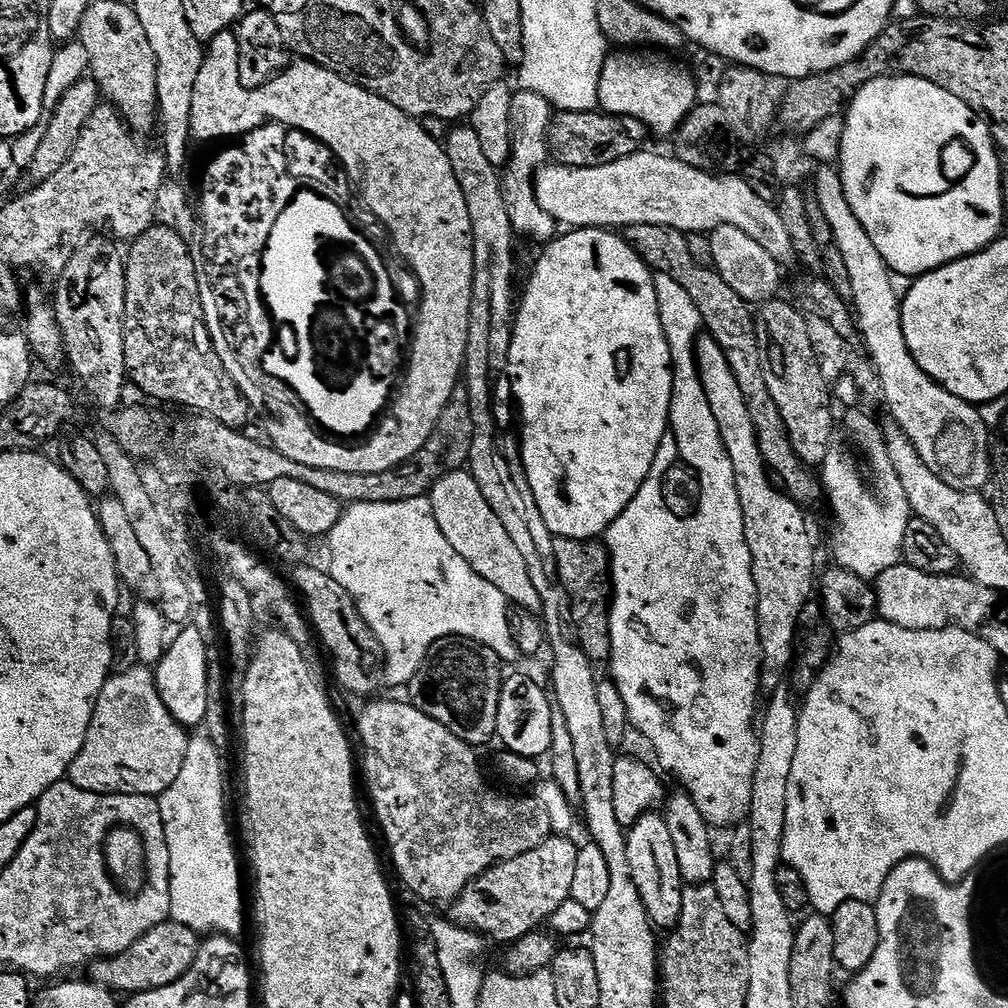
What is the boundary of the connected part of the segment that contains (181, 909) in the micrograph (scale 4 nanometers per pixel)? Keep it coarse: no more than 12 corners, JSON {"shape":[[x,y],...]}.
{"shape":[[193,735],[158,798],[170,919],[239,937],[222,754]]}

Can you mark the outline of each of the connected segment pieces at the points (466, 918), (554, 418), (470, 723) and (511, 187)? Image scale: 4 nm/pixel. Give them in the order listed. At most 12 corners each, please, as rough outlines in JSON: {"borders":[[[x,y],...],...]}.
{"borders":[[[567,835],[488,868],[453,924],[511,946],[572,899]],[[619,231],[540,256],[514,312],[518,459],[595,540],[670,432],[656,276]],[[465,636],[428,650],[407,699],[467,744],[496,736],[502,662]],[[513,91],[512,153],[500,181],[517,237],[548,242],[558,225],[536,197],[554,115]]]}

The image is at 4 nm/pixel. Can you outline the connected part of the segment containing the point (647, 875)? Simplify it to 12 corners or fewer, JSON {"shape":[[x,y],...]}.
{"shape":[[660,814],[627,829],[626,858],[657,929],[675,928],[684,879]]}

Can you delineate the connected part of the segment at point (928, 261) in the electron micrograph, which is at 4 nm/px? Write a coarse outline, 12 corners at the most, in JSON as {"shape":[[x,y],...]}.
{"shape":[[926,78],[847,105],[846,200],[897,277],[981,252],[988,121]]}

